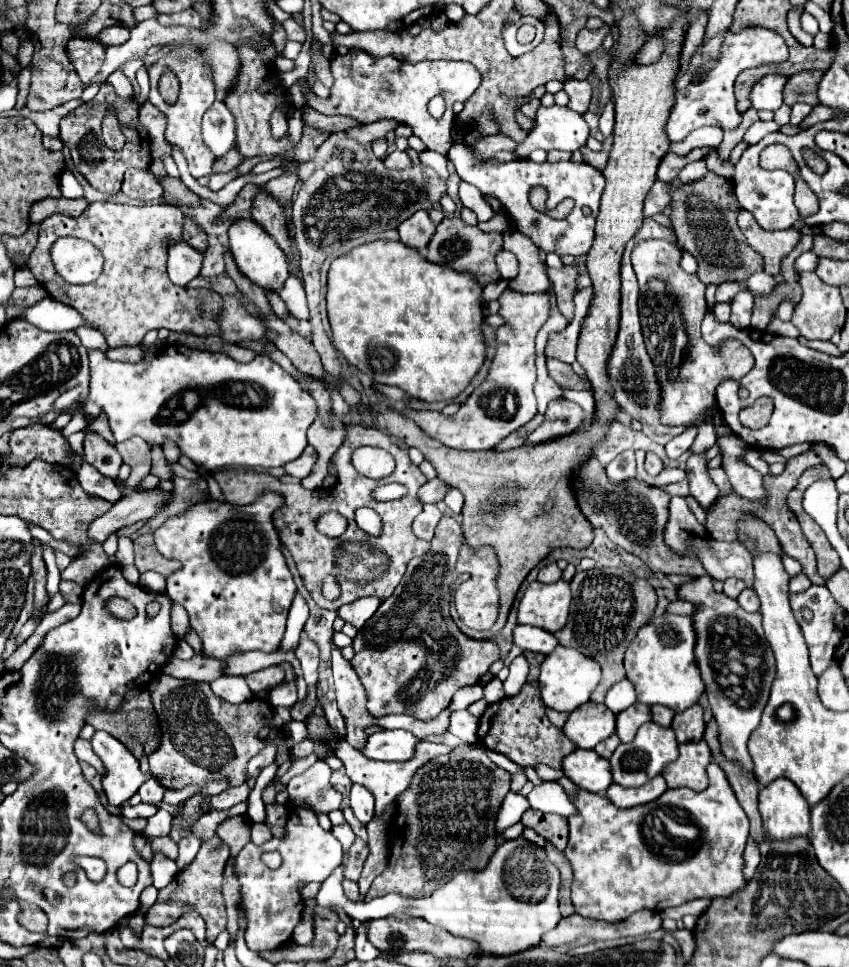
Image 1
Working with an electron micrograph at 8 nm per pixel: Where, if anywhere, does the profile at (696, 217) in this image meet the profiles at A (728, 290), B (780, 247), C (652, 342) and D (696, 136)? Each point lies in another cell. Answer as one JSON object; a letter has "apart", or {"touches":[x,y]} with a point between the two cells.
{"A":{"touches":[731,281]},"B":{"touches":[747,241]},"C":{"touches":[699,279]},"D":"apart"}

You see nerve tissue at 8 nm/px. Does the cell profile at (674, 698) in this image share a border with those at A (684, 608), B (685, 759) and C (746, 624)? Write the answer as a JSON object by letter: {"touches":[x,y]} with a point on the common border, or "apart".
{"A":{"touches":[677,614]},"B":"apart","C":{"touches":[695,655]}}

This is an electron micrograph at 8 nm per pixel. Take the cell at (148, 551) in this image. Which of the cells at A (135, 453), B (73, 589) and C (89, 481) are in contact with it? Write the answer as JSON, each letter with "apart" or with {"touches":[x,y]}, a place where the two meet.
{"A":"apart","B":"apart","C":"apart"}

